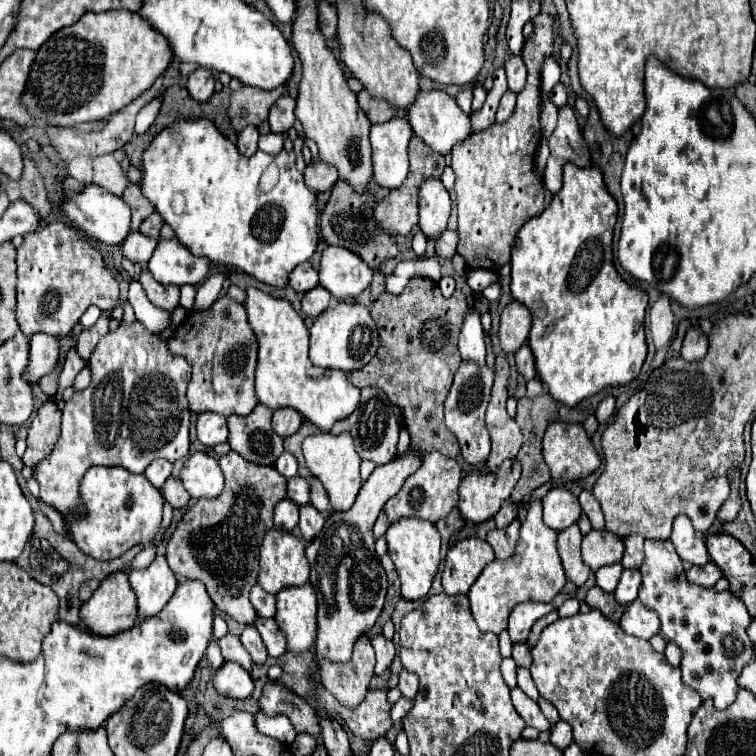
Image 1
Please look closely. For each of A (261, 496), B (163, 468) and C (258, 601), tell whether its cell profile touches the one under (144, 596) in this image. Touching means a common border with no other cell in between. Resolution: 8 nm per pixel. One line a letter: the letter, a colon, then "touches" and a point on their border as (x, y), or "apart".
A: touches (171, 569)
B: apart
C: apart

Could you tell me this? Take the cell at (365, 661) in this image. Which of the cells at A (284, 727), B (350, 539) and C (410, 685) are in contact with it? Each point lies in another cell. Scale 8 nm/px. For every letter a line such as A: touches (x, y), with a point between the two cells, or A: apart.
A: apart
B: touches (335, 661)
C: apart

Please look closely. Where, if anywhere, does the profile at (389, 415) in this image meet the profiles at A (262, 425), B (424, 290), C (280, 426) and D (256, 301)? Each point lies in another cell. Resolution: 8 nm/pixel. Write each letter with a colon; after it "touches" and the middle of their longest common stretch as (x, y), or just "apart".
A: apart
B: touches (387, 398)
C: apart
D: touches (350, 414)

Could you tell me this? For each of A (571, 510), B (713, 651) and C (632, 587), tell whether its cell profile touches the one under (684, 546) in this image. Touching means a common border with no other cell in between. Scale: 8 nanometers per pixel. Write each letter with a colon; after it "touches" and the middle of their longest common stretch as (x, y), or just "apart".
A: apart
B: touches (675, 550)
C: apart

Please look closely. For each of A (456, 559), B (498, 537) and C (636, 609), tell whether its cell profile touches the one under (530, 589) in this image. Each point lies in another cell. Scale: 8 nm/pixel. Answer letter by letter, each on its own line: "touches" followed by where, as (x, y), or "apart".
A: touches (478, 576)
B: touches (515, 546)
C: apart

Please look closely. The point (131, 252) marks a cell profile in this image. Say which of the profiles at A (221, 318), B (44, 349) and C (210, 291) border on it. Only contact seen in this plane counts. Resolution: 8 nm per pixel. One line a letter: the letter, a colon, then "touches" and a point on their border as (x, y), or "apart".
A: apart
B: apart
C: apart

